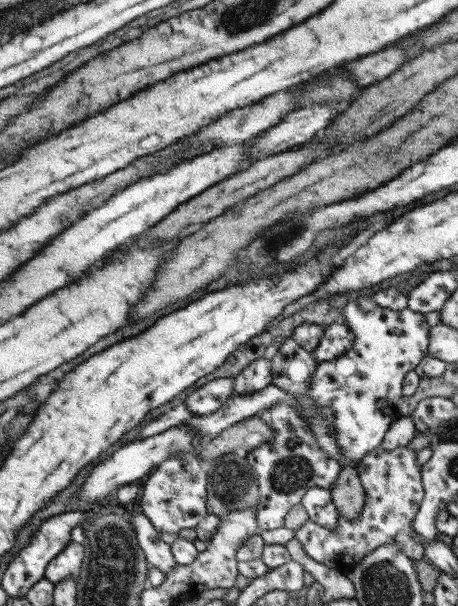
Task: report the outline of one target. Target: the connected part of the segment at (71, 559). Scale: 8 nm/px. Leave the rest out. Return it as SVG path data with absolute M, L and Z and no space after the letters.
M70 541L68 546L49 565L45 578L55 584L69 579L81 577L81 567L85 561L85 547L77 541Z

